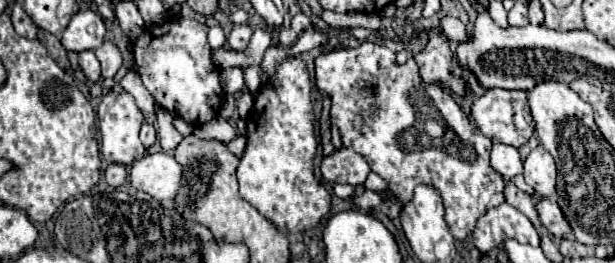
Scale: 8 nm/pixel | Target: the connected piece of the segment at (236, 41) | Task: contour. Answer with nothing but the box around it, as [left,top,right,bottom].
[228,25,252,51]

